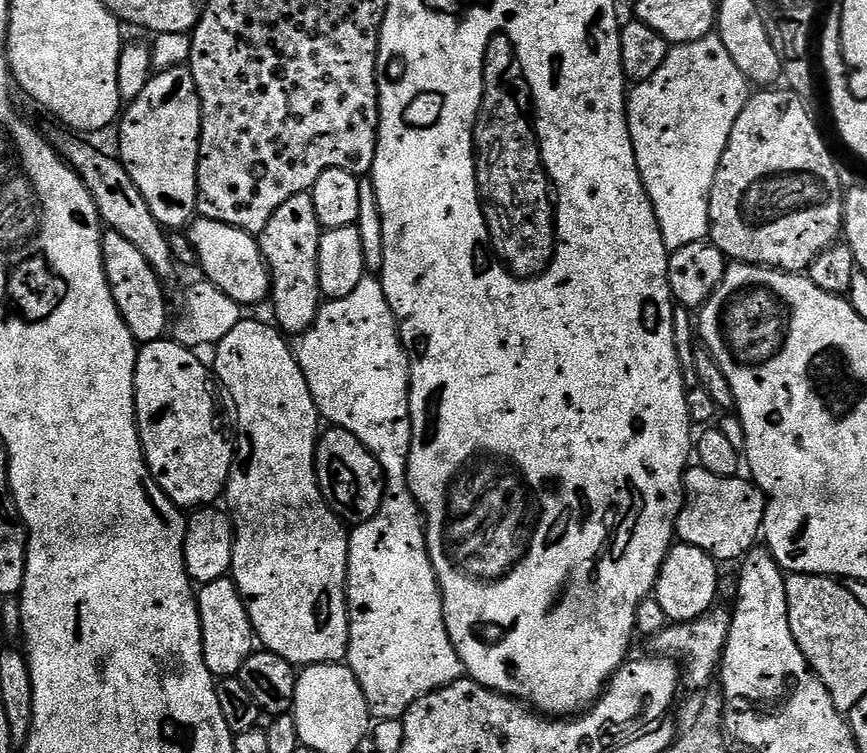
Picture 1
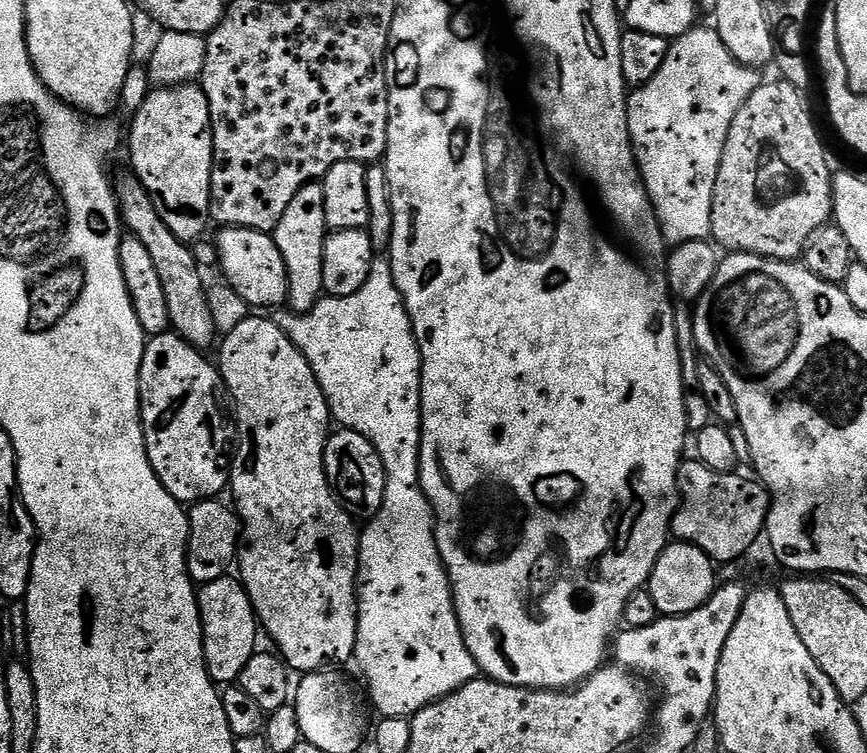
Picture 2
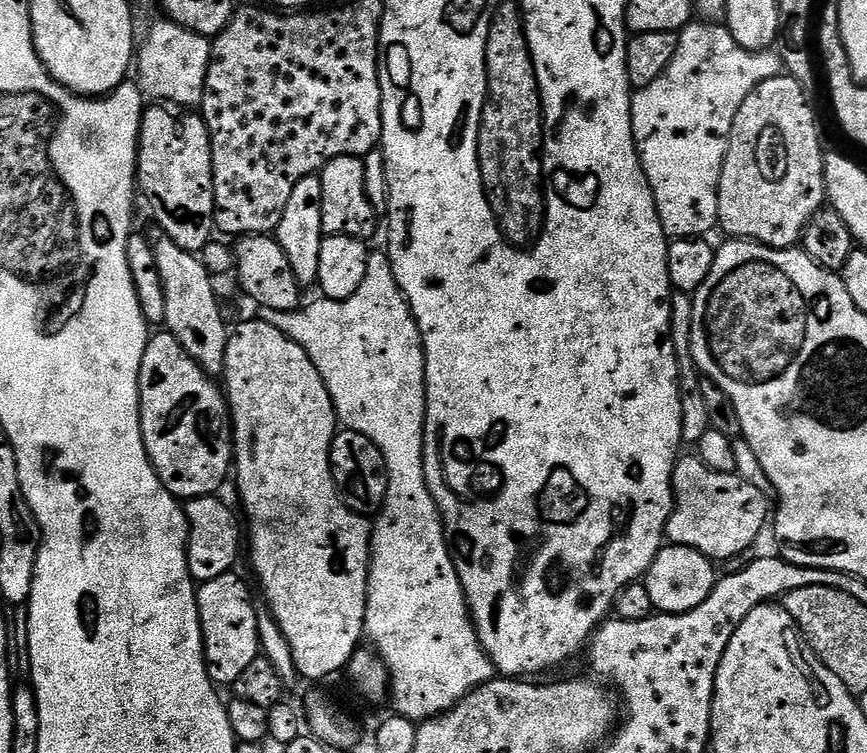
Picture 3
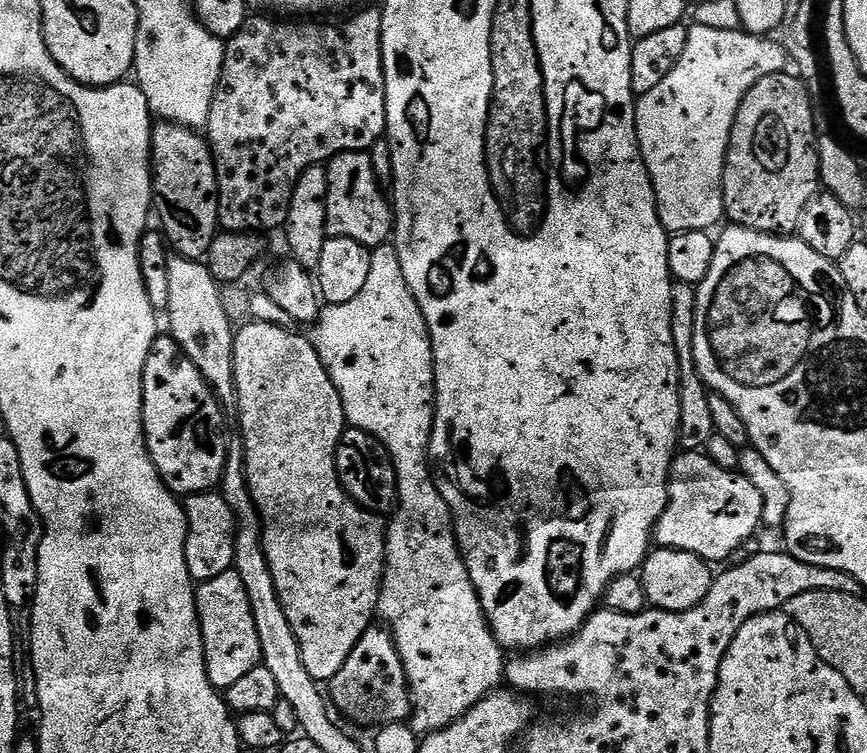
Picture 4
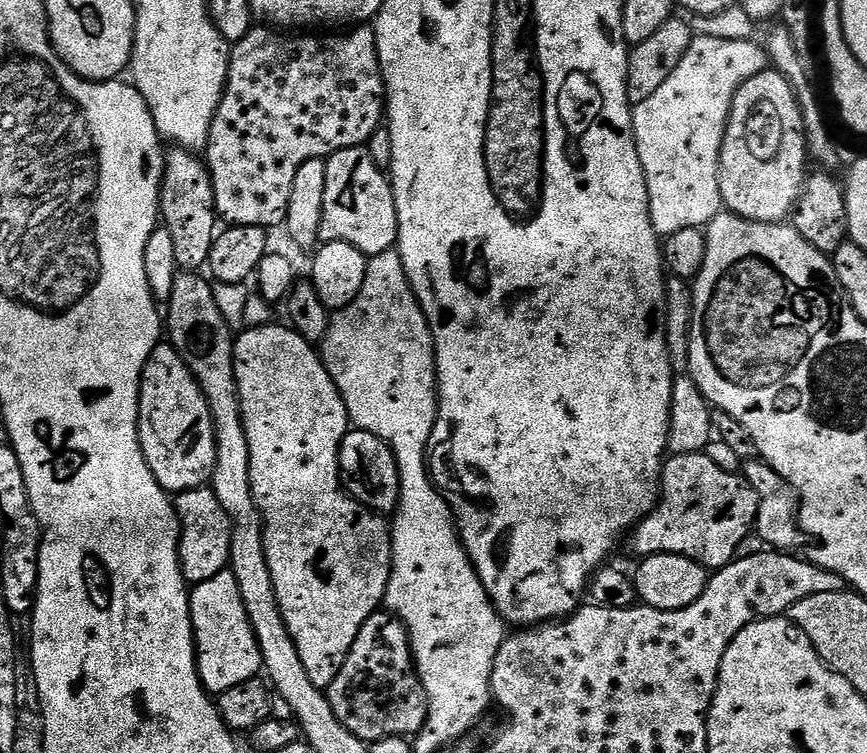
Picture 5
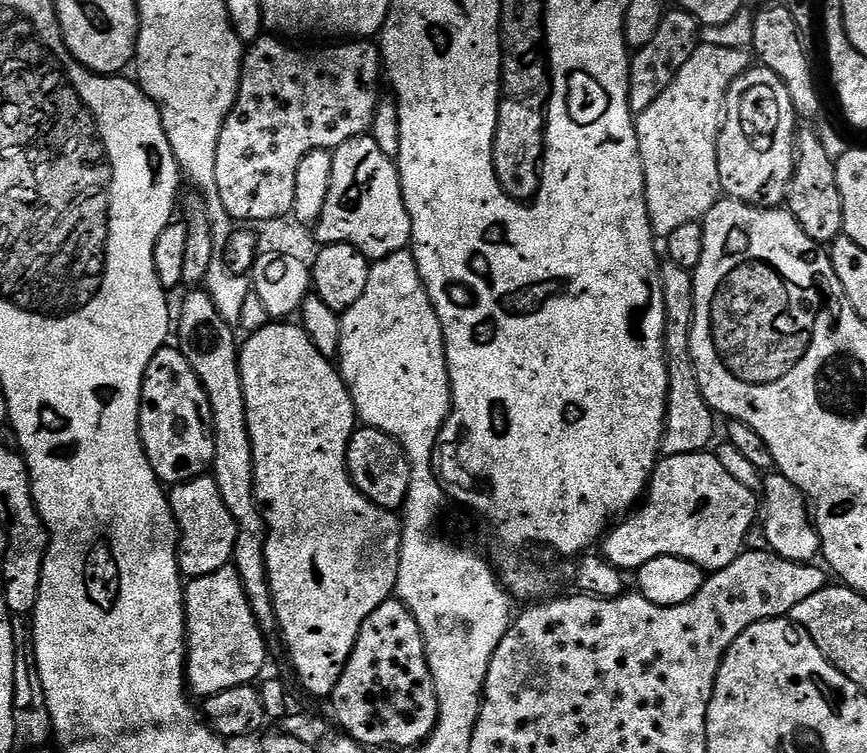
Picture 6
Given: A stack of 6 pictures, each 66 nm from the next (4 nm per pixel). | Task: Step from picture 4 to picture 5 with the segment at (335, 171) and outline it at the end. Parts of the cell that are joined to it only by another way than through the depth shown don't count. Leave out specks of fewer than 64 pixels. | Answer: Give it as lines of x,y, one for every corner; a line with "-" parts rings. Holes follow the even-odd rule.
367,147
338,150
326,160
326,198
322,202
319,239
324,242
346,242
371,258
391,252
398,244
398,210
394,202
391,179
378,168

